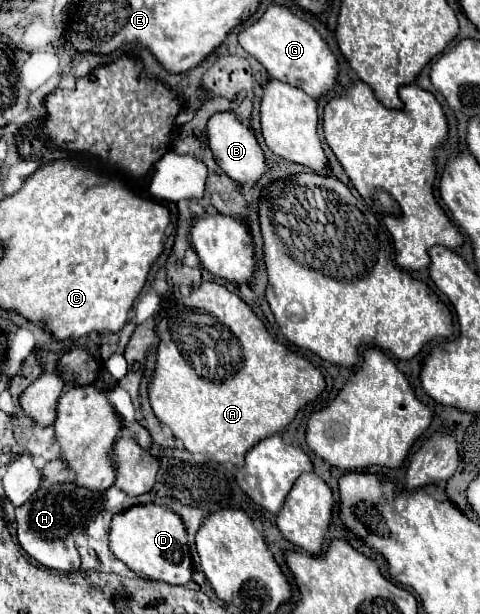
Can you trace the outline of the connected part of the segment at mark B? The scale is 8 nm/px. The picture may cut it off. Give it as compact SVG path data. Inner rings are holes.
M218 113L208 121L208 141L210 141L210 149L214 153L216 163L220 165L220 169L232 179L236 181L240 187L244 185L254 185L260 181L260 177L264 173L268 173L268 163L264 159L264 153L252 133L250 127L246 127L244 123L240 123L232 113Z

